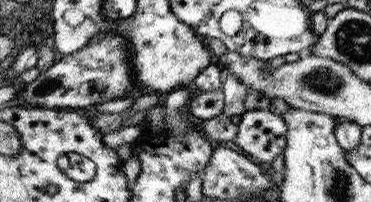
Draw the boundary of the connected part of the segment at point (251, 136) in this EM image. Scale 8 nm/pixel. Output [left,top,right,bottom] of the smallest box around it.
[234,109,288,164]

